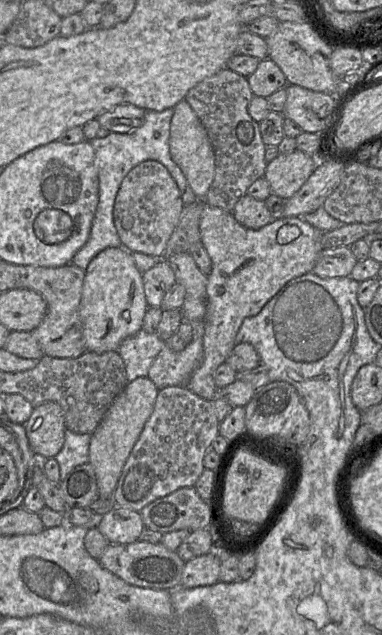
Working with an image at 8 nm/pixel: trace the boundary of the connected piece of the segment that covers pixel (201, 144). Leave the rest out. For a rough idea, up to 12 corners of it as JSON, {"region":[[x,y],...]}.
{"region":[[185,99],[174,106],[169,146],[194,194],[204,199],[215,153]]}

